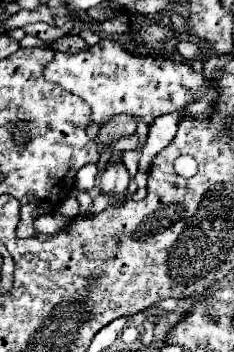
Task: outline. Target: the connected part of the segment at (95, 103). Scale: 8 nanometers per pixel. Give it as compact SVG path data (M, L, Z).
M102 38L98 44L90 46L84 52L78 54L66 54L66 52L56 52L54 60L48 64L48 68L44 68L44 78L50 82L60 84L64 90L78 94L84 102L88 102L88 106L92 108L92 124L86 128L90 138L96 138L96 130L102 122L106 122L110 116L114 114L132 114L132 116L142 116L146 124L152 124L152 120L156 116L174 112L182 106L190 106L188 114L194 116L206 116L210 110L212 100L216 98L216 86L210 84L210 78L206 78L204 74L194 72L188 64L184 62L172 62L172 60L162 60L162 58L138 58L128 54L118 42L110 40L110 38Z

